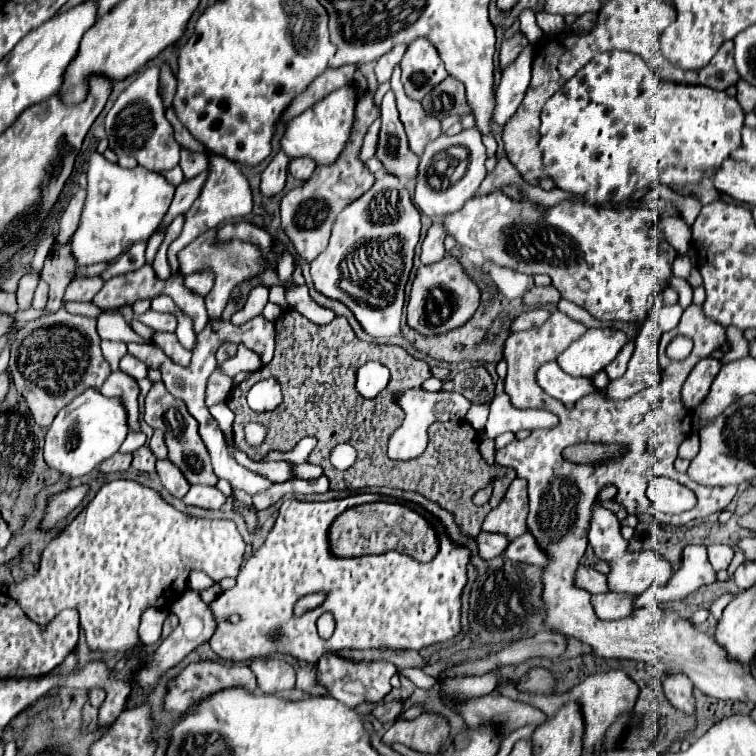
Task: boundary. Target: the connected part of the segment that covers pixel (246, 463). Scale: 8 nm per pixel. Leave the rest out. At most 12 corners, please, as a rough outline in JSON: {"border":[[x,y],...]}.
{"border":[[234,450],[234,460],[246,470],[284,482],[290,478],[288,462],[254,462],[244,452]]}

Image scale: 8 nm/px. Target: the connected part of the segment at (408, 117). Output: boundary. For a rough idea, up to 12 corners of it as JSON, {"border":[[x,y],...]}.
{"border":[[401,69],[392,72],[408,146],[418,156],[442,130],[420,102],[404,94]]}

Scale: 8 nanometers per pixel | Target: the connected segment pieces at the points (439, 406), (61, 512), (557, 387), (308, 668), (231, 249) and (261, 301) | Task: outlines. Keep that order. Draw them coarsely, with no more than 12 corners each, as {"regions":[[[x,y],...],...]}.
{"regions":[[[400,392],[404,422],[387,454],[416,458],[438,421],[462,421],[470,402],[456,392]],[[88,486],[50,496],[44,526],[62,520],[88,494]],[[556,362],[540,366],[538,386],[562,404],[594,392],[590,378],[568,376]],[[298,664],[296,690],[328,696],[316,682],[314,664]],[[208,230],[178,254],[180,274],[210,270],[208,316],[232,290],[260,276],[266,258],[244,240]],[[268,286],[250,288],[246,304],[230,318],[240,324],[252,320],[268,302]]]}

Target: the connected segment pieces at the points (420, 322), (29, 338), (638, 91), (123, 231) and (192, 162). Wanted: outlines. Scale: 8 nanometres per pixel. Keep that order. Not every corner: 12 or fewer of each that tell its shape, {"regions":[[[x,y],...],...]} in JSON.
{"regions":[[[456,258],[418,268],[406,322],[422,336],[466,324],[480,288]],[[64,308],[22,326],[8,370],[34,422],[100,388],[96,320]],[[596,54],[544,106],[558,188],[622,202],[740,144],[736,98]],[[90,156],[70,254],[110,264],[148,240],[176,190]],[[180,152],[184,180],[192,180],[208,168],[208,154]]]}

